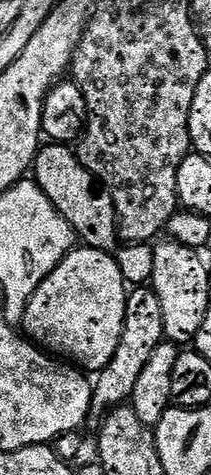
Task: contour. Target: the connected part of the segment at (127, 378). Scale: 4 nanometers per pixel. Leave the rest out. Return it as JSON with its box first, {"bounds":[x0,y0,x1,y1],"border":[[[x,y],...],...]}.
{"bounds":[90,286,164,421],"border":[[[149,286],[134,287],[125,297],[125,321],[119,350],[115,350],[115,358],[111,358],[111,362],[99,373],[93,386],[90,421],[104,420],[114,408],[122,407],[132,397],[135,382],[139,382],[139,374],[143,374],[143,366],[151,362],[151,354],[155,354],[164,340],[163,305],[159,302],[159,294],[155,294]]]}

